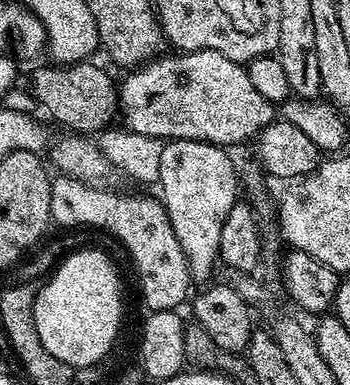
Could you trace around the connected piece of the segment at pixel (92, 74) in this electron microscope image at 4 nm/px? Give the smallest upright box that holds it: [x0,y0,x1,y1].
[32,60,119,134]

